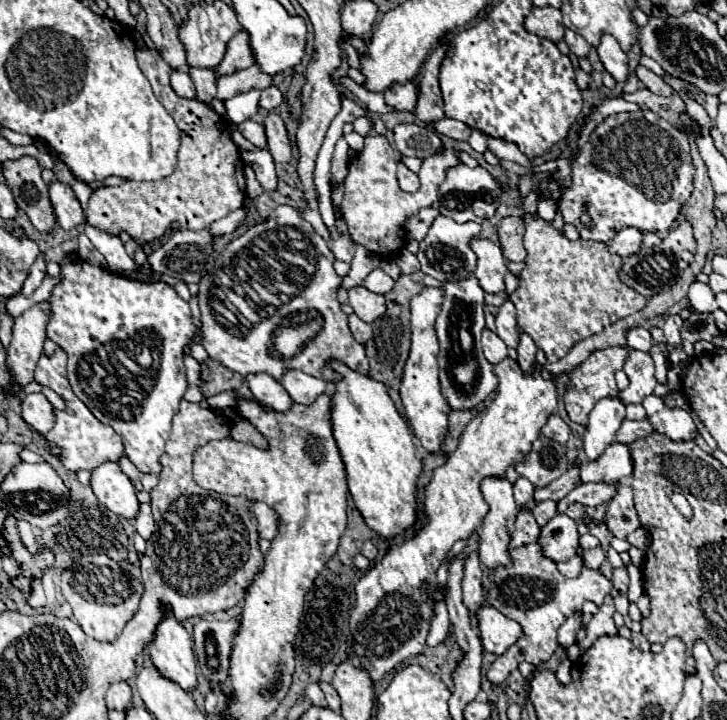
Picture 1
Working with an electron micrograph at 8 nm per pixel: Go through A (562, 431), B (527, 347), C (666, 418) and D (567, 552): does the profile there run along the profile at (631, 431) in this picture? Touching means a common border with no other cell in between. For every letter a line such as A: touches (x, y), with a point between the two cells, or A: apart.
A: apart
B: apart
C: touches (651, 423)
D: apart

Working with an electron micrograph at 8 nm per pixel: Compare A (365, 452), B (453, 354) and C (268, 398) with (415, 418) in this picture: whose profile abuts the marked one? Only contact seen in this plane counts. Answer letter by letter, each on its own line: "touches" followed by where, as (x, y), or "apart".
A: touches (412, 432)
B: touches (438, 352)
C: apart

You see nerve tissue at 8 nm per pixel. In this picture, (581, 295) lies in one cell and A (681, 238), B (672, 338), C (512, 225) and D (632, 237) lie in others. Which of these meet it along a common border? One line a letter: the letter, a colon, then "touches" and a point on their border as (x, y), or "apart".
A: touches (629, 286)
B: apart
C: touches (522, 238)
D: touches (613, 252)

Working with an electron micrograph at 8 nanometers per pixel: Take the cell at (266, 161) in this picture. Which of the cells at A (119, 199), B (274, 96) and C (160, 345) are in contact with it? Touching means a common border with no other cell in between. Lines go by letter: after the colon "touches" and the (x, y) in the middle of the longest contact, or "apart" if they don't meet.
A: touches (241, 157)
B: apart
C: apart

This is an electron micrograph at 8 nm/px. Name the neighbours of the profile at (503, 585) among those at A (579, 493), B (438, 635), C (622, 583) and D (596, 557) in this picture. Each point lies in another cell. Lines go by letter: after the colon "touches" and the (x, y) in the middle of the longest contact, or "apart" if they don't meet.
A: apart
B: apart
C: touches (612, 585)
D: touches (591, 568)

